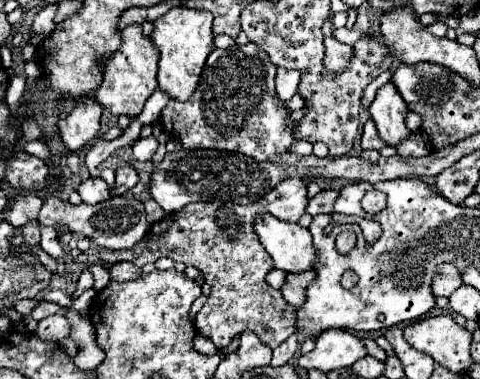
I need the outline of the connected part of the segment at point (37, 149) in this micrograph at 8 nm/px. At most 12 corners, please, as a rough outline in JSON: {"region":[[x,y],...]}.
{"region":[[39,140],[29,142],[25,152],[45,160],[49,160],[49,148]]}

